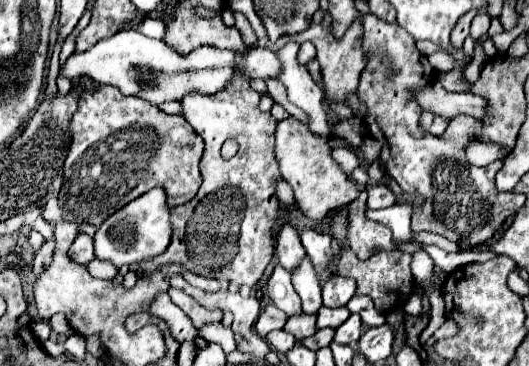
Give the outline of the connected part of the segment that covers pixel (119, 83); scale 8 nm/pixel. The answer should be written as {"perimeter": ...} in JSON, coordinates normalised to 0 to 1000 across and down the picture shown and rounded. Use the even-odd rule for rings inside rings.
{"perimeter":[[[221,87],[210,104],[195,104],[180,126],[161,142],[138,142],[134,153],[146,158],[130,153],[123,175],[115,175],[112,208],[130,213],[134,224],[153,208],[168,208],[187,230],[225,240],[236,262],[263,262],[285,284],[335,273],[357,246],[372,246],[380,257],[406,257],[433,230],[448,186],[456,186],[471,213],[493,219],[524,213],[531,191],[524,142],[509,131],[471,131],[463,153],[452,153],[437,137],[380,126],[342,158],[327,131],[308,120],[308,109],[289,109],[263,87]]]}

